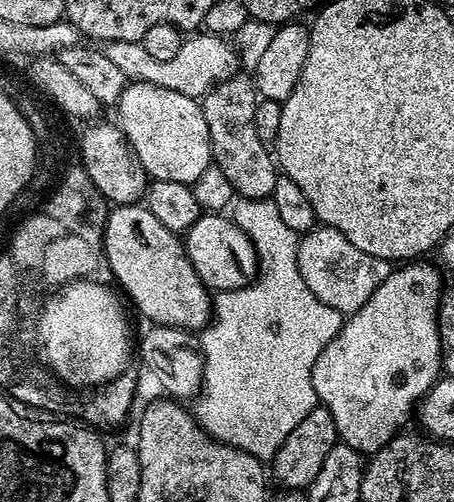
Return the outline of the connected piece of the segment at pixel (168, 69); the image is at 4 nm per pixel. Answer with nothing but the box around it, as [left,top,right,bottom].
[104,33,240,100]

